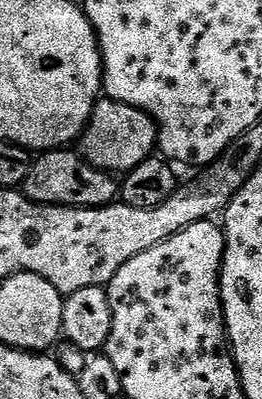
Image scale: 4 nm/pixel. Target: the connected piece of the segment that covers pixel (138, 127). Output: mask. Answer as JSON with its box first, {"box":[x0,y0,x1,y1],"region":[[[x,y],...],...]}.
{"box":[80,99,158,175],"region":[[[100,99],[94,104],[94,114],[82,131],[80,146],[86,160],[97,169],[105,169],[111,175],[125,175],[152,156],[157,140],[158,126],[143,109]]]}

